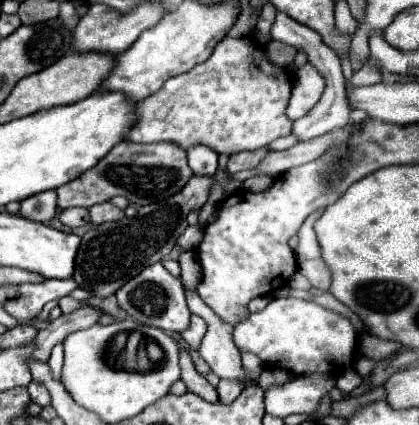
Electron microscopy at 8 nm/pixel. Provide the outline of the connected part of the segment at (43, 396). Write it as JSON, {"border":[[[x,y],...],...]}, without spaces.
{"border":[[[32,380],[28,384],[28,394],[30,394],[32,402],[40,404],[42,408],[44,406],[50,406],[50,392],[48,392],[48,388],[44,388],[44,384],[38,384],[36,380]]]}

